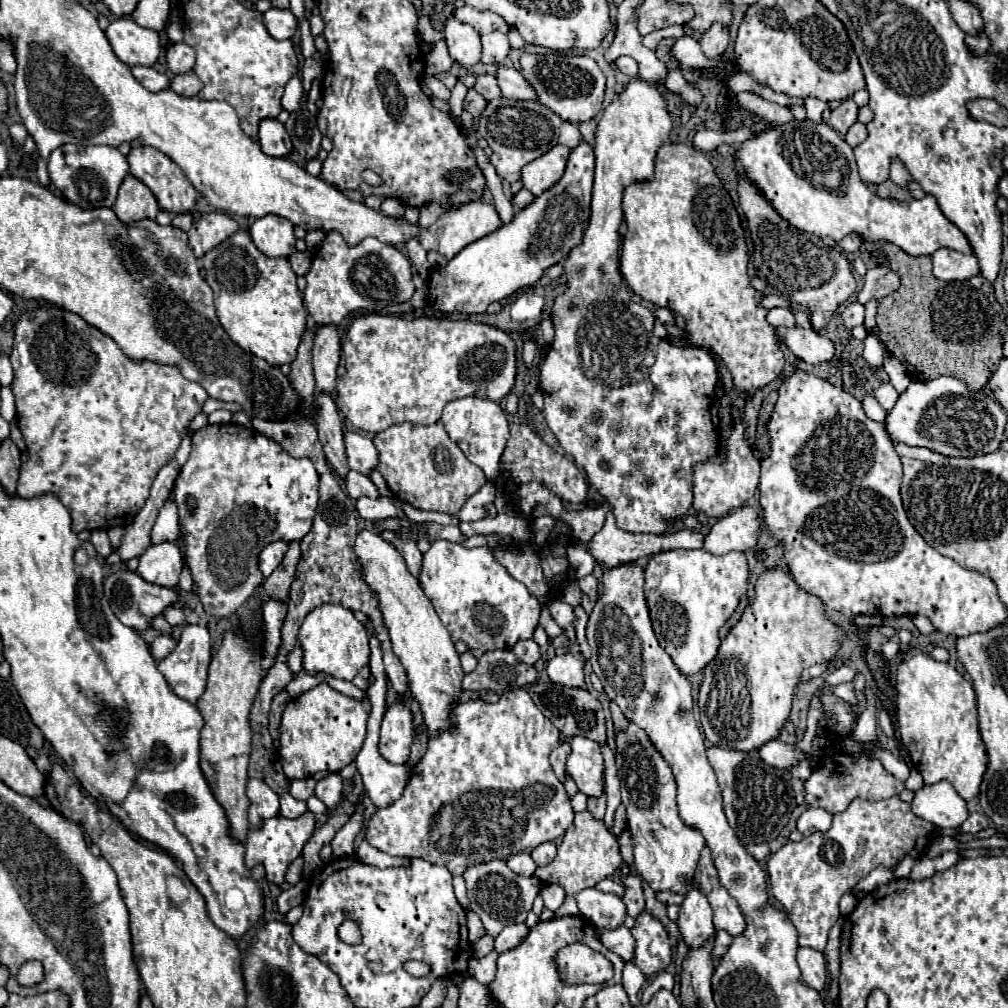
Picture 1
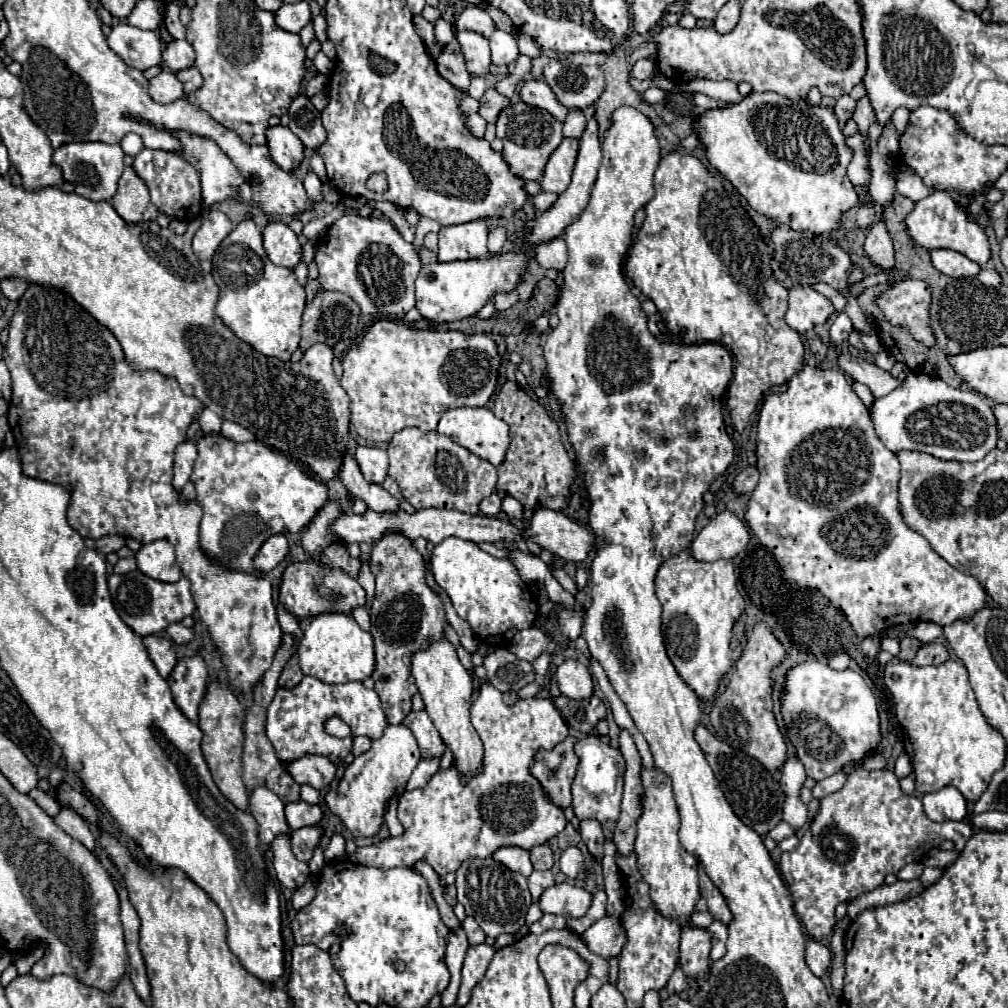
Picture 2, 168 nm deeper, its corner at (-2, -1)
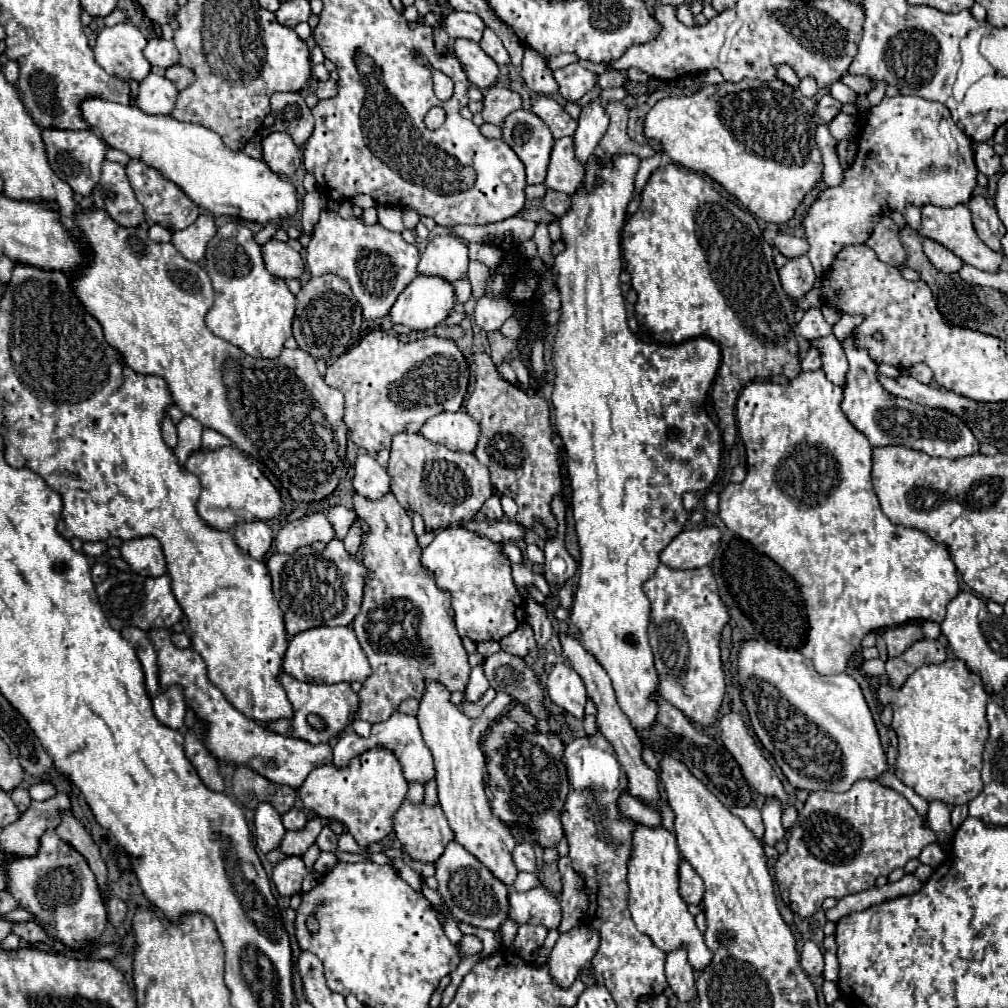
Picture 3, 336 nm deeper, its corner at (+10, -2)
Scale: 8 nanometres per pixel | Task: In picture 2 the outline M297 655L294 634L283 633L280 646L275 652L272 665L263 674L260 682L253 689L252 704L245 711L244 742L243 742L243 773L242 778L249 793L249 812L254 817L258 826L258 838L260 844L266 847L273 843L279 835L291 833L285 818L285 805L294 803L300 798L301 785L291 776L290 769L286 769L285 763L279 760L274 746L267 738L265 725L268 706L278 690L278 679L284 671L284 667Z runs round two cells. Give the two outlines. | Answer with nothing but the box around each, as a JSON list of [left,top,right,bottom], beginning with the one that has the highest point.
[[242,633,301,805],[249,787,291,847]]

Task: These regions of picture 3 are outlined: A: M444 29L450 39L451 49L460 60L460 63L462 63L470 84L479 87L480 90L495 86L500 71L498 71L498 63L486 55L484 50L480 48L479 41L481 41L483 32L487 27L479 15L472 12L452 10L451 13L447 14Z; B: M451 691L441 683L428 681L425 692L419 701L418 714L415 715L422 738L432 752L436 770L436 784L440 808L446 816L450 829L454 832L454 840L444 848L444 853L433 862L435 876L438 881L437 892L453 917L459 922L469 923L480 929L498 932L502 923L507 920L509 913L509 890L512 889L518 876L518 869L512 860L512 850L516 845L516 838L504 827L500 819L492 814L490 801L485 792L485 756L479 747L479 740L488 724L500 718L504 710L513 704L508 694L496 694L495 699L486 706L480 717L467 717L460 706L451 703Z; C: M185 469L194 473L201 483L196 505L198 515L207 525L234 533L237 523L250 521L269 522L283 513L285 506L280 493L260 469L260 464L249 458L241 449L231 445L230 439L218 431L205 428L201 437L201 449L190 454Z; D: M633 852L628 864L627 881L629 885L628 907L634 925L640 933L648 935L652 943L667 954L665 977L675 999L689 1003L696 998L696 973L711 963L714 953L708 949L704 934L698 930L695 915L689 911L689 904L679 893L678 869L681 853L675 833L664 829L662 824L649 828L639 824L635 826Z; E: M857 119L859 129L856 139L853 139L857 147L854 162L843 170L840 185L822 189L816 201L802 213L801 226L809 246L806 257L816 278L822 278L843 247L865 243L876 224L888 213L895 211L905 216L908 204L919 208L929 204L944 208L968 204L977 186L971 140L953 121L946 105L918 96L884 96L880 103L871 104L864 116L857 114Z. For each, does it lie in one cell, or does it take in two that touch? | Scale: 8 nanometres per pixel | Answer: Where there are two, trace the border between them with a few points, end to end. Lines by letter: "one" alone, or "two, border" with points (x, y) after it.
A: two, border (478, 42), (461, 37), (451, 43)
B: two, border (453, 840), (473, 854), (509, 889)
C: two, border (230, 444), (213, 449), (201, 449)
D: two, border (667, 954), (675, 948), (682, 948), (686, 953), (690, 966), (696, 972)
E: one

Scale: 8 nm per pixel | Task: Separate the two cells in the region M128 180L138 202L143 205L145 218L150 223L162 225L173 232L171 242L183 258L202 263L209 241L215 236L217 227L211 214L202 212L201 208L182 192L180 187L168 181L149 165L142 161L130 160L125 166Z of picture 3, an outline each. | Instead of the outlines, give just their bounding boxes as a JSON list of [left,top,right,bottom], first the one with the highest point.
[[125,160,202,232],[171,212,216,263]]

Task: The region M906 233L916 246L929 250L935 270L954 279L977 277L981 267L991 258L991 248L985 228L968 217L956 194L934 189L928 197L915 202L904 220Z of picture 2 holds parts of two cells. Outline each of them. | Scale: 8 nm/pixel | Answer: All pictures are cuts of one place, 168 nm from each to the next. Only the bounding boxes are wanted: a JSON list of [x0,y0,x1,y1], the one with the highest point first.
[[904,189,991,267],[931,249,981,279]]

